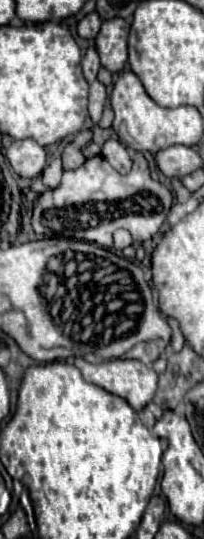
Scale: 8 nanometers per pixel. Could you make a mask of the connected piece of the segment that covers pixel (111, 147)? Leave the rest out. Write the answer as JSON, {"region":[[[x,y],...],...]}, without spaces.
{"region":[[[108,140],[102,146],[102,156],[112,164],[114,170],[118,170],[120,174],[128,174],[132,168],[132,160],[128,156],[128,150],[124,148],[124,144],[120,144],[118,140]]]}

